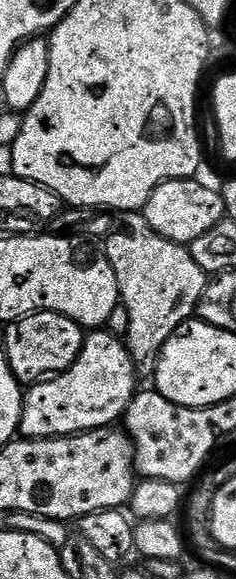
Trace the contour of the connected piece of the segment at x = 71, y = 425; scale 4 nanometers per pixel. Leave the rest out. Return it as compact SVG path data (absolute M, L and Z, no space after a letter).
M95 329L86 336L77 361L67 371L50 376L26 388L23 396L23 412L19 422L19 435L25 439L56 439L59 435L80 435L83 431L96 431L99 427L118 424L127 412L131 398L137 393L137 372L127 344L120 336L106 329Z

